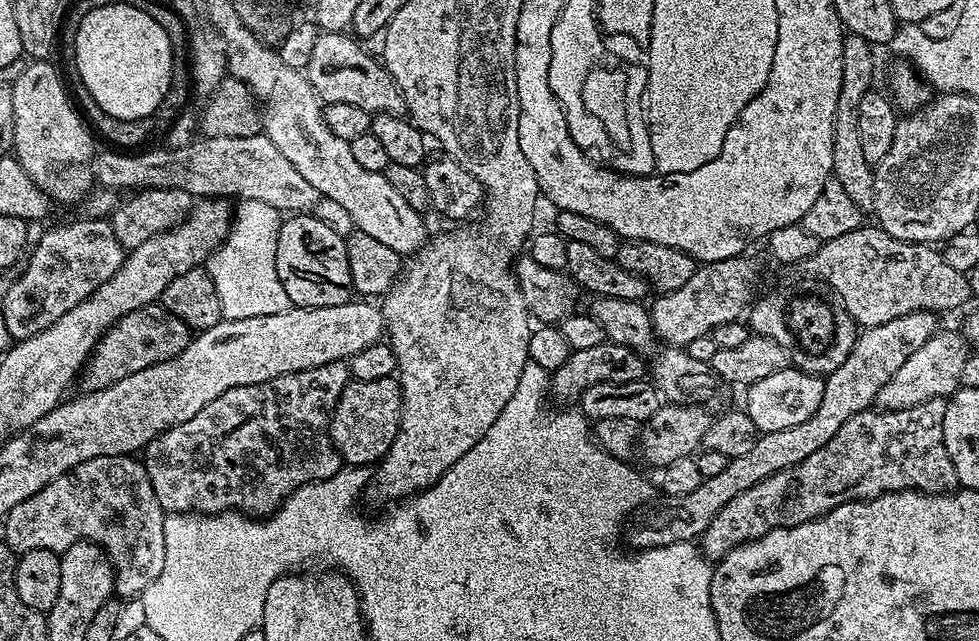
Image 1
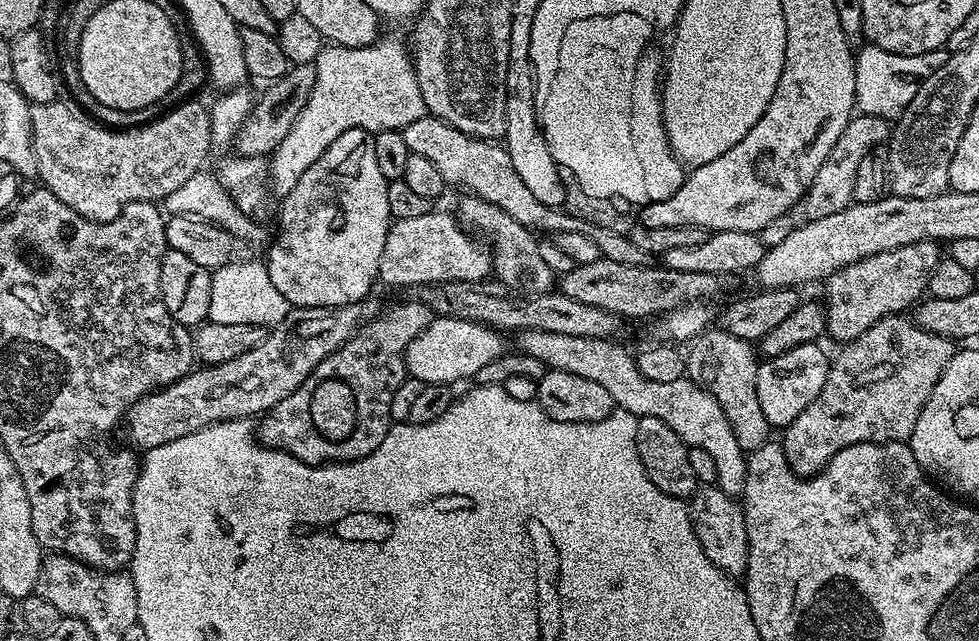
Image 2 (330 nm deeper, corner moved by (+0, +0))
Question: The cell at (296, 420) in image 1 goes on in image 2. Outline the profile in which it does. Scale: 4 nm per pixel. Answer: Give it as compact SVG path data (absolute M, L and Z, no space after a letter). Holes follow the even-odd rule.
M418 298L404 300L401 304L386 309L381 316L373 315L338 350L334 350L325 360L318 362L318 366L308 375L306 382L302 382L302 386L294 390L294 394L282 398L278 406L274 406L259 417L260 443L267 448L279 448L282 452L288 452L307 464L335 464L361 460L374 450L378 450L378 446L384 441L389 428L394 423L390 414L390 402L394 402L394 390L398 390L398 386L402 386L406 378L404 352L410 346L410 342L414 342L414 338L418 338L418 334L422 334L422 330L428 328L433 318L434 314ZM321 392L324 392L326 399L332 400L332 405L328 408L328 424L322 426L316 421L316 404Z

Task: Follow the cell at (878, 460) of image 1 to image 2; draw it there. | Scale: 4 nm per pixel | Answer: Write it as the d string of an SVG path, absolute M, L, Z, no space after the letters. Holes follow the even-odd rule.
M904 314L887 316L874 322L866 334L847 341L841 348L844 349L828 365L826 386L822 386L818 398L814 398L814 402L810 402L810 406L806 406L806 410L802 410L802 414L798 414L798 418L783 429L786 462L795 476L817 476L830 458L834 458L838 450L846 450L846 446L862 442L885 444L891 440L911 441L914 422L918 422L918 414L922 414L926 398L930 398L938 378L942 378L942 370L946 370L950 358L958 350L947 336L926 330L915 319Z

